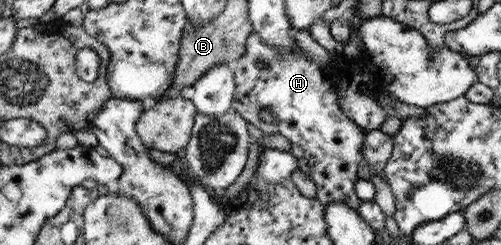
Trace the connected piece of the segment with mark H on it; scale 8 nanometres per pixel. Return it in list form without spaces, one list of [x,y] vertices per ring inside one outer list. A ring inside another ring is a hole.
[[[253,30],[246,40],[246,52],[235,60],[233,68],[235,75],[236,91],[232,108],[235,109],[245,120],[257,126],[264,134],[282,134],[291,142],[290,150],[298,160],[298,169],[305,172],[316,184],[316,199],[323,204],[343,203],[351,208],[358,209],[362,200],[357,196],[355,183],[357,182],[357,166],[361,162],[361,144],[363,132],[339,110],[335,88],[329,80],[323,78],[317,63],[311,64],[299,53],[284,53],[265,44],[264,40]],[[260,62],[267,63],[267,68],[261,68]],[[263,107],[270,108],[278,117],[277,124],[266,123],[259,117],[259,110]]]

